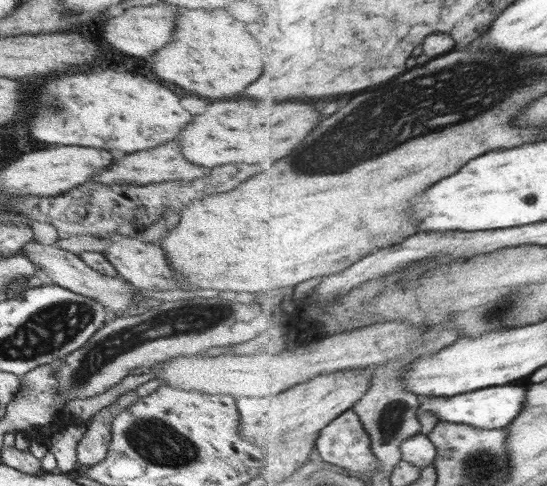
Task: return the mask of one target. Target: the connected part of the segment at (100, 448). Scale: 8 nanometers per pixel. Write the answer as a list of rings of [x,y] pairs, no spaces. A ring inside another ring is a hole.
[[[130,390],[120,395],[115,402],[95,413],[87,422],[88,426],[78,442],[76,455],[81,466],[91,467],[106,457],[112,439],[112,420],[119,412],[138,400],[137,390]]]

